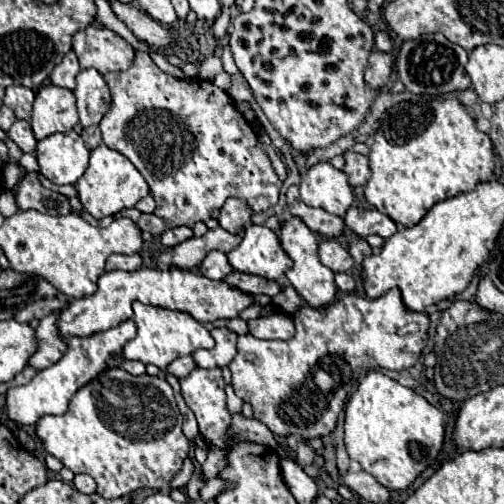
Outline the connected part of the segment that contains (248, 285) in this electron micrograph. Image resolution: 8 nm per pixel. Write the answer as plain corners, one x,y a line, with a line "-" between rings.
240,271
230,273
224,281
228,285
234,285
236,289
242,289
248,295
268,295
268,297
274,297
274,295
280,293
280,287
278,287
276,281
268,281
268,279
258,277
258,275
246,275
246,273
240,273

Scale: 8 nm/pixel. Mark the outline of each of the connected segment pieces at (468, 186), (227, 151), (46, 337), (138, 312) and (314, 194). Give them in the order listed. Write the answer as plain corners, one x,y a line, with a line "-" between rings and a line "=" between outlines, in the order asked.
408,93
406,101
390,107
382,117
380,117
380,129
376,131
374,135
374,143
370,147
370,155
368,155
368,165
370,165
370,179
364,187
364,195
368,199
368,203
372,203
380,213
386,211
386,215
398,223
398,225
404,225
404,227
414,227
418,225
418,221
422,221
422,217
434,207
434,203
440,203
444,199
450,199
450,197
456,197
458,193
466,193
466,191
472,191
478,183
486,183
490,181
492,177
492,171
494,171
494,149
492,149
492,141
486,133
480,133
476,127
474,127
474,119
472,115
466,111
464,105
460,105
456,99
432,99
428,95
414,95
414,93
=
138,51
138,53
134,55
134,61
132,61
130,69
118,71
118,73
106,73
106,75
104,75
104,81
108,83
112,101
110,101
108,113
102,117
100,125
124,125
124,127
120,129
120,133
118,133
118,135
122,137
122,145
120,145
122,149
120,149
120,151
134,163
134,167
142,173
142,177
144,177
146,183
150,185
150,193
152,193
152,197
154,197
154,201
156,201
154,215
158,215
160,219
164,219
164,223
166,223
170,229
180,227
180,225
194,227
198,221
206,223
208,219
216,219
218,213
220,213
220,209
222,209
222,205
224,205
224,201
226,201
228,197
236,197
236,199
246,201
254,213
268,211
270,207
274,207
274,205
278,203
278,195
280,195
282,181
280,181
278,175
274,173
274,169
272,169
272,165
270,165
270,159
266,157
266,153
264,153
264,149
262,149
262,143
260,143
258,135
254,133
252,125
244,119
244,115
236,109
236,103
232,101
232,97
230,97
226,91
218,89
212,81
206,81
206,79
176,79
176,77
172,77
172,75
160,71
160,69
154,65
154,61
150,59
150,55
144,53
144,51
=
48,315
40,319
40,325
36,329
36,351
30,355
28,365
36,371
42,371
56,363
62,353
66,351
64,341
58,337
56,329
56,315
=
134,301
132,309
134,309
134,323
138,327
138,333
132,341
128,341
124,345
124,349
122,349
124,359
136,359
136,361
142,361
144,365
152,363
158,369
166,371
166,367
174,359
192,355
196,349
212,349
214,347
214,339
210,337
208,329
202,323
198,323
194,317
190,317
188,313
152,307
152,305
144,305
140,301
=
316,163
310,167
298,187
306,205
320,207
338,217
344,217
354,201
348,177
330,163

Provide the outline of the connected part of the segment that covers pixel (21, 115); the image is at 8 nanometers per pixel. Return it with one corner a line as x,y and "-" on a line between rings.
12,85
12,87
6,89
4,105
10,107
10,109
16,113
18,119
30,121
32,103
34,103
34,93
32,93
32,89
22,87
22,85

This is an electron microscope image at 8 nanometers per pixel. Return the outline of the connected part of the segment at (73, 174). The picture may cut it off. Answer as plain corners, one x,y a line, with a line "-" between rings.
76,131
54,133
36,147
40,173
56,185
74,185
88,167
90,151

